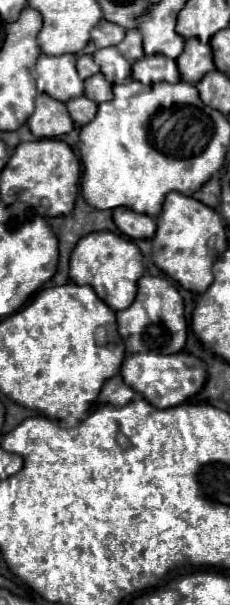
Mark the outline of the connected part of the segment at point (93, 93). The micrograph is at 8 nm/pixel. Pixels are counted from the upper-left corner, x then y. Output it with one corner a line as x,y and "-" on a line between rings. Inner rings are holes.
103,73
91,75
91,79
85,79
85,97
95,101
95,103
103,103
103,101
111,101
113,99
111,83
105,81

